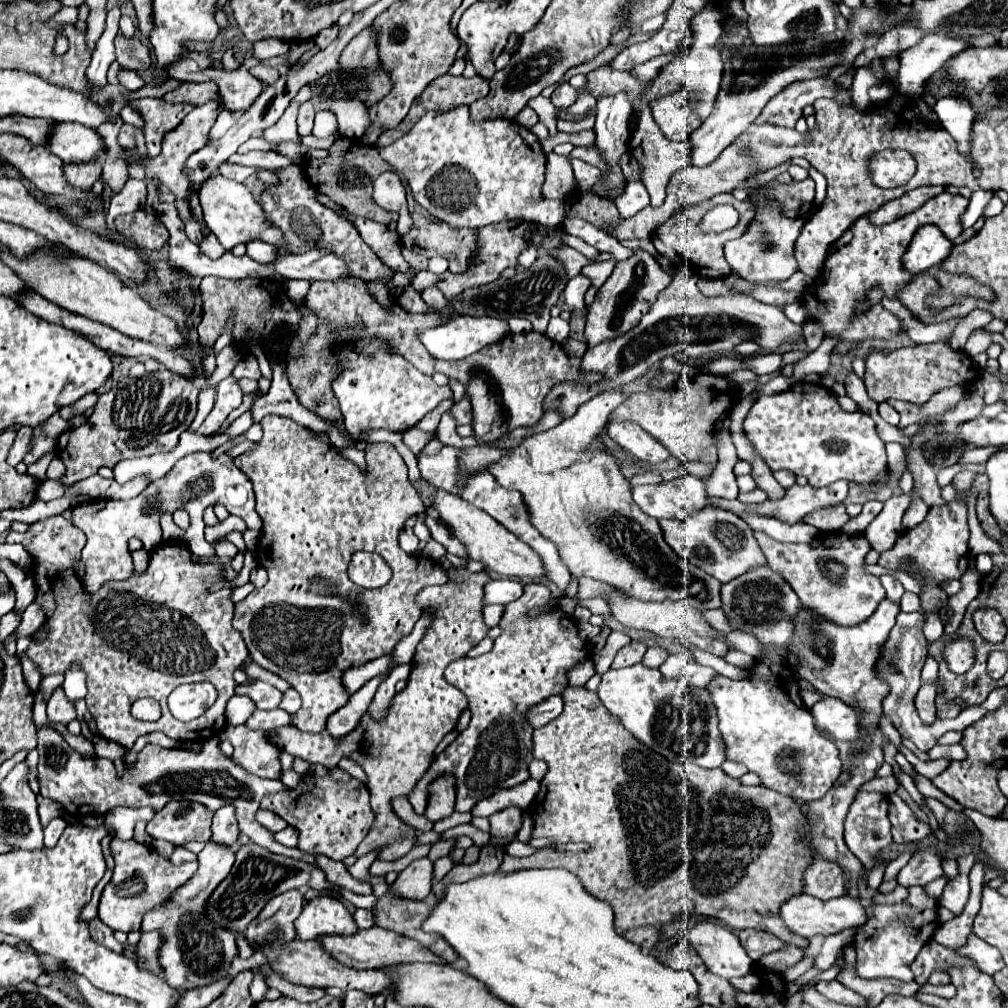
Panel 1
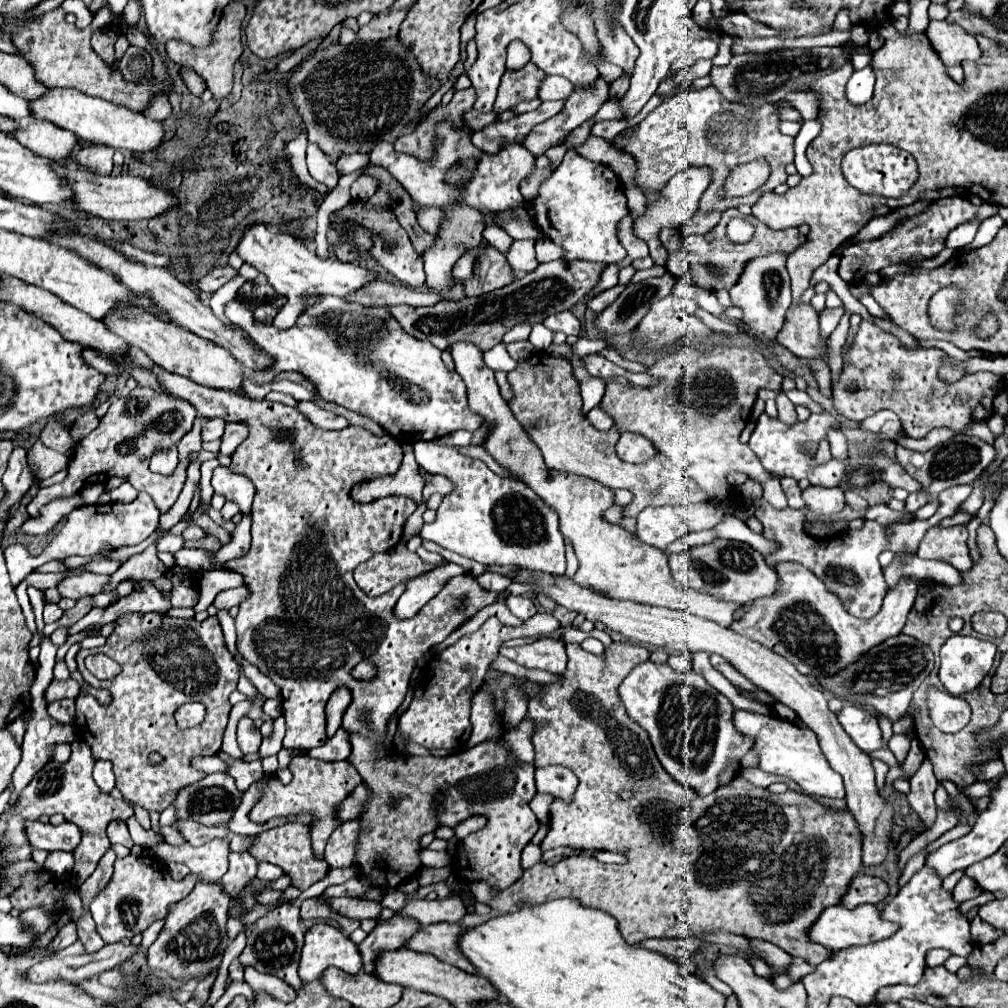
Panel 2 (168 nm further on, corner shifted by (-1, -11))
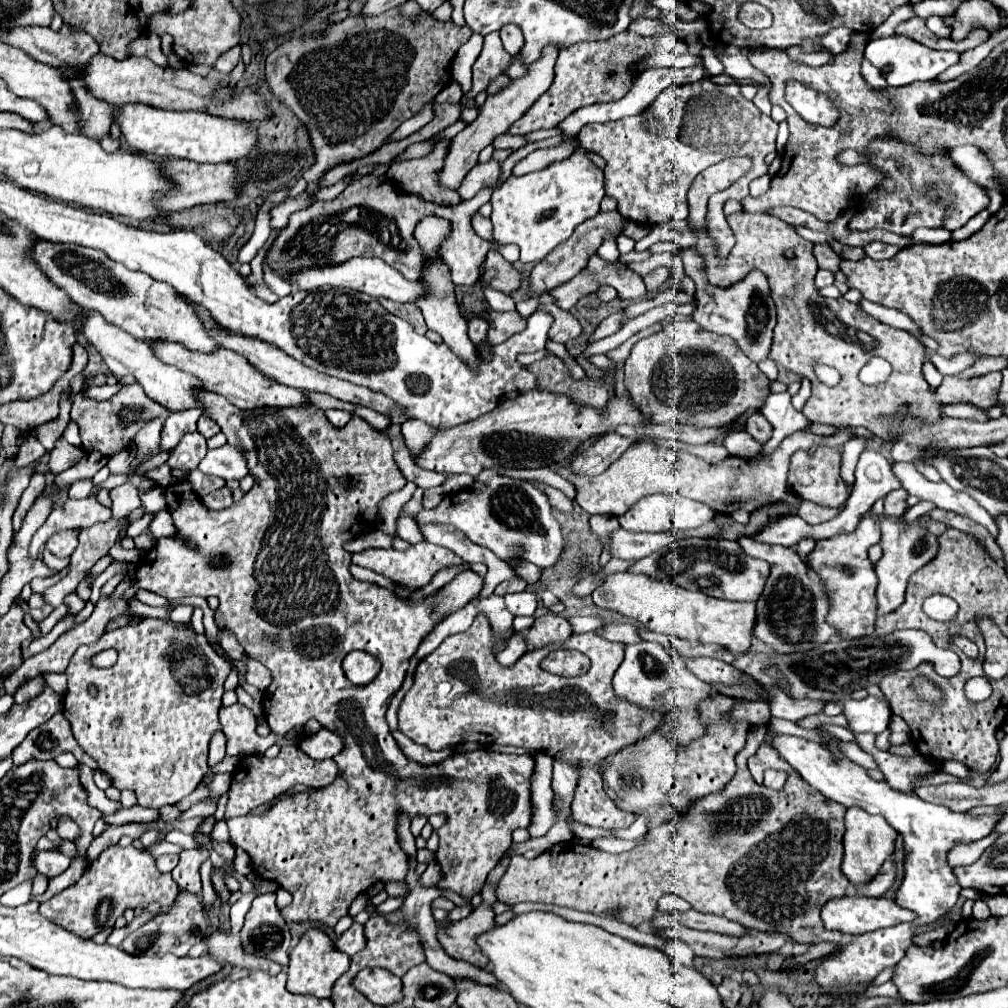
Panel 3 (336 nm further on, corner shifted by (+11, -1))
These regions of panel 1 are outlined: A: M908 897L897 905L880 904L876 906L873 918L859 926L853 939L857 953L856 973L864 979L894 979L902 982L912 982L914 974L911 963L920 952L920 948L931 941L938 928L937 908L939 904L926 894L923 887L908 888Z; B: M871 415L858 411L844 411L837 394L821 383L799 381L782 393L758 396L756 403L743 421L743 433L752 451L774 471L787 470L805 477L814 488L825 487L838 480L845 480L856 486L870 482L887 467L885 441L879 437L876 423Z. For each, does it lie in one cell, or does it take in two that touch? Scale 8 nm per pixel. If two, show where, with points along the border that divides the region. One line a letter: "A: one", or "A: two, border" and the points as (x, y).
A: one
B: one

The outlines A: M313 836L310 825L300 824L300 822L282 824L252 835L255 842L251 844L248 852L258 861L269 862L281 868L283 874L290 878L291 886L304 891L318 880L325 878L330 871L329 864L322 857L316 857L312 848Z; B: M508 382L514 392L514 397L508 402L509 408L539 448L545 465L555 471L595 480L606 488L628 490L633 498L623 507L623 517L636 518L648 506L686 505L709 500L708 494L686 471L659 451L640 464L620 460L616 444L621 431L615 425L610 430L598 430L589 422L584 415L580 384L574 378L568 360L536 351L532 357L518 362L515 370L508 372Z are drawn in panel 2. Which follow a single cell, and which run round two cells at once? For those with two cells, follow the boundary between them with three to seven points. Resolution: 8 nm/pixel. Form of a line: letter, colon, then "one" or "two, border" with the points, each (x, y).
A: one
B: one

